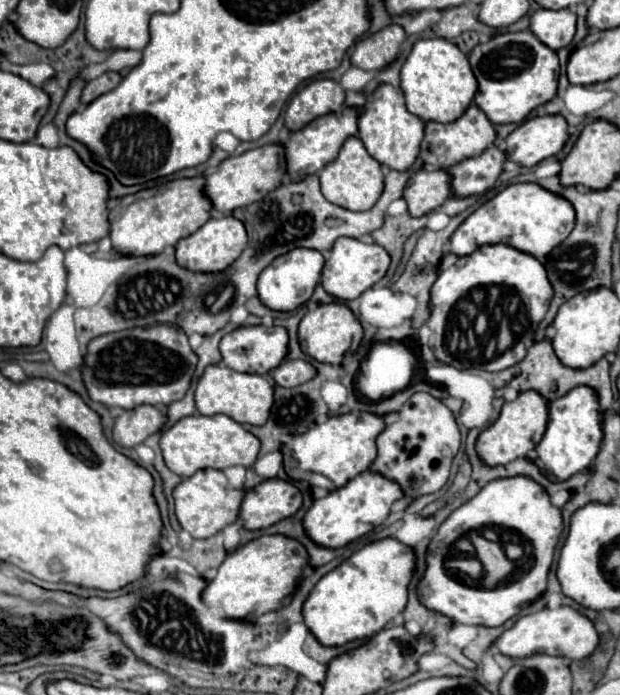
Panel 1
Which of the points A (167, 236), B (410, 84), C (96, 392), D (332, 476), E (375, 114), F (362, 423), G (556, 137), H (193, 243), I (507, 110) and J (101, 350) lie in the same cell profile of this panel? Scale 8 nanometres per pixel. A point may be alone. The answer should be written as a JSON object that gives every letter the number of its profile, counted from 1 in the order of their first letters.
{"A":1,"B":2,"C":3,"D":4,"E":5,"F":4,"G":6,"H":7,"I":8,"J":3}

